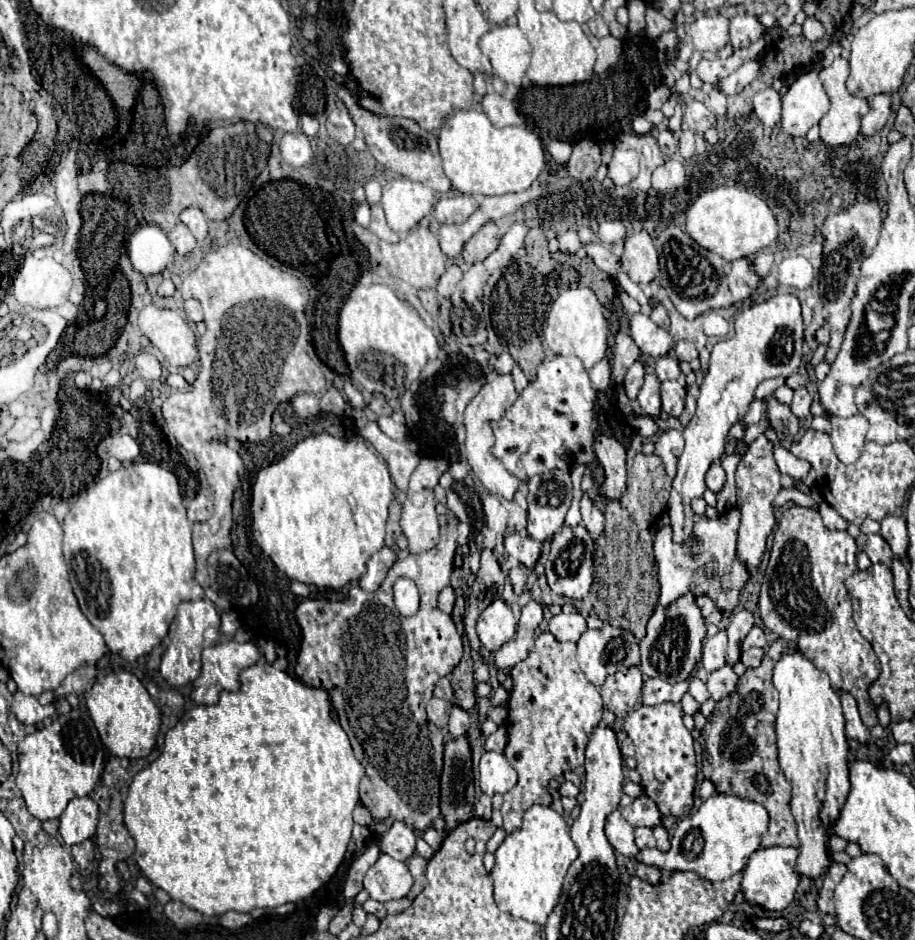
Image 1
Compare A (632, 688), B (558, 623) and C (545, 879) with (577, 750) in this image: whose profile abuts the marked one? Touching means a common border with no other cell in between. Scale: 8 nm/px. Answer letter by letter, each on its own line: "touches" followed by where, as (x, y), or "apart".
A: touches (601, 698)
B: touches (558, 640)
C: touches (524, 814)

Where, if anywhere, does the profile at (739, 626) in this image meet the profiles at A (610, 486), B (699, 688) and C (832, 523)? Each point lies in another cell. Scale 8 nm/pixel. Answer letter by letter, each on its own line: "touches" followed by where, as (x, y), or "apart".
A: apart
B: apart
C: apart

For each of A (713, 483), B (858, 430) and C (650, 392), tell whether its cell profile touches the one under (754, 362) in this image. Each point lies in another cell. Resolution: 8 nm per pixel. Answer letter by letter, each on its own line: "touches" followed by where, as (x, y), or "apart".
A: touches (707, 471)
B: apart
C: apart

